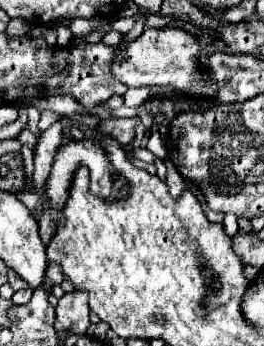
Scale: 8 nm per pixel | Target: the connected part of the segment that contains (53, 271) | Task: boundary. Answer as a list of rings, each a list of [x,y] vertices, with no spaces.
[[[49,263],[43,286],[47,292],[51,292],[53,286],[62,283],[64,279],[65,276],[63,276],[60,266],[57,266],[57,264]]]

